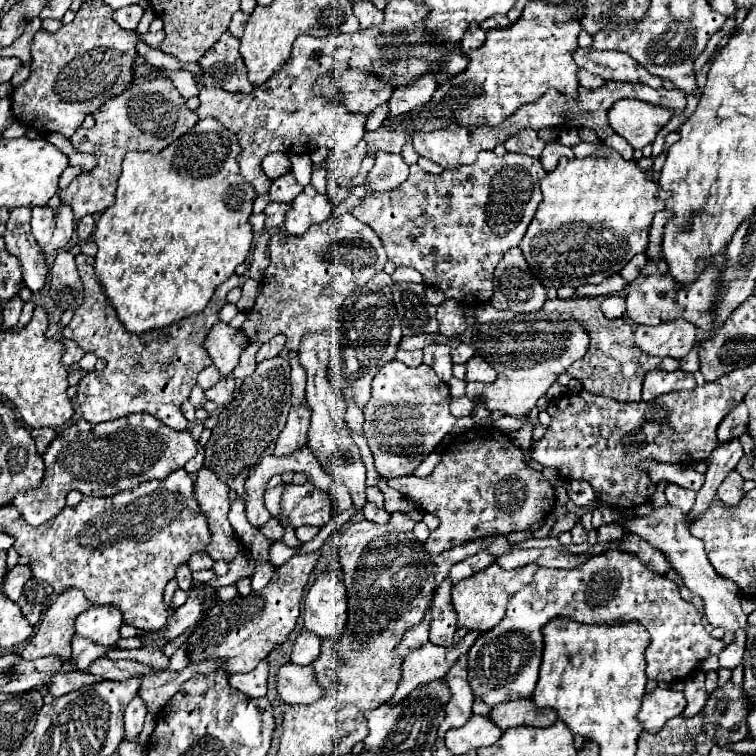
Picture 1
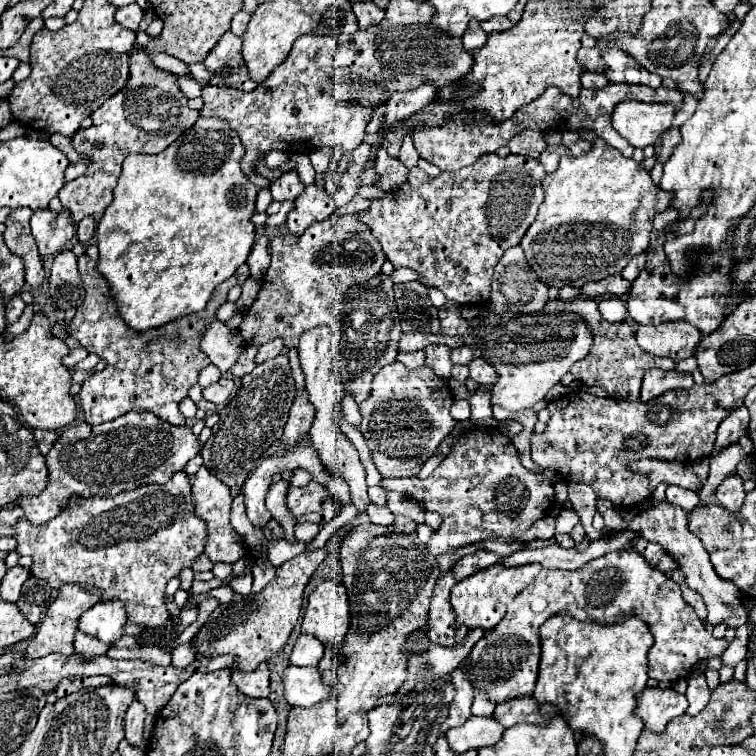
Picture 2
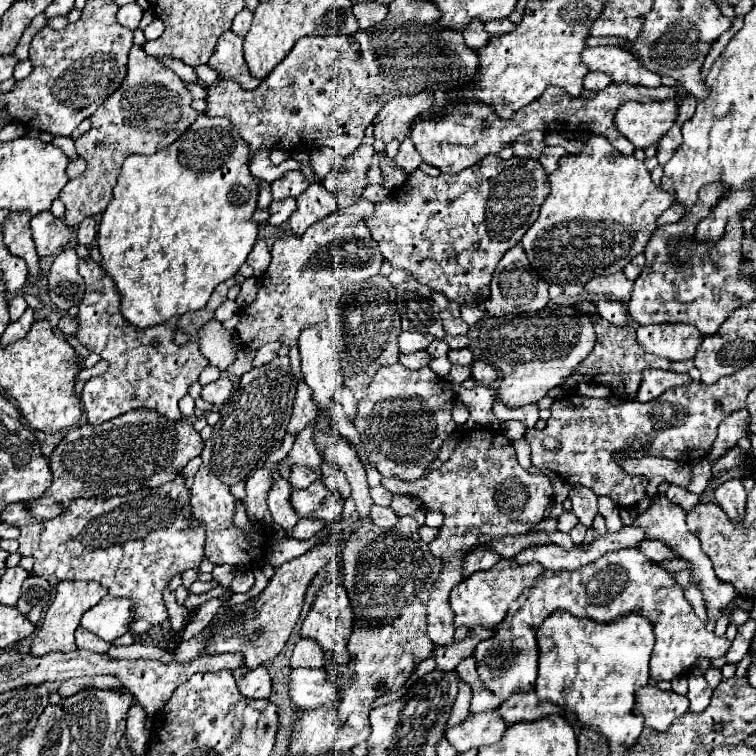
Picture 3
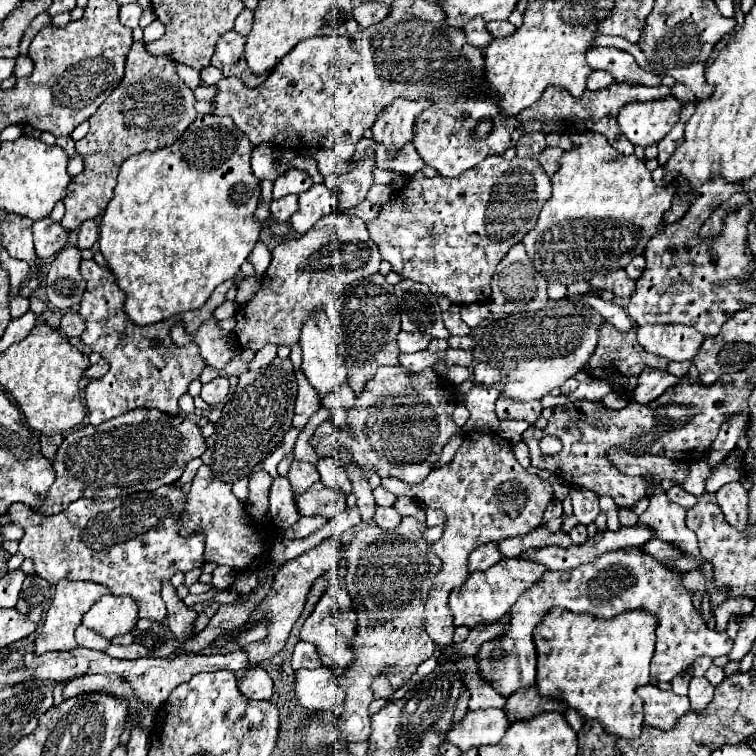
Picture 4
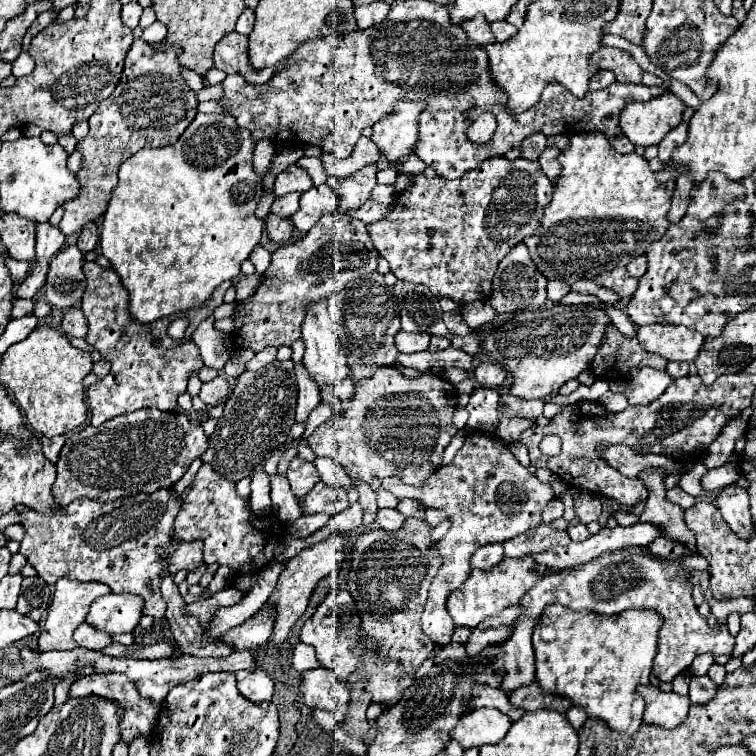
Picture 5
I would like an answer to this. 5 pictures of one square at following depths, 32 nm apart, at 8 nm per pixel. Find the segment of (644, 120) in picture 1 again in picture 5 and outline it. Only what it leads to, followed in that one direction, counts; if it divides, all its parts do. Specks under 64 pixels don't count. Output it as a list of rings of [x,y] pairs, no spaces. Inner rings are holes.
[[[666,92],[648,102],[632,102],[620,114],[622,132],[634,146],[652,146],[660,144],[662,138],[678,126],[684,102],[678,100],[672,92]]]

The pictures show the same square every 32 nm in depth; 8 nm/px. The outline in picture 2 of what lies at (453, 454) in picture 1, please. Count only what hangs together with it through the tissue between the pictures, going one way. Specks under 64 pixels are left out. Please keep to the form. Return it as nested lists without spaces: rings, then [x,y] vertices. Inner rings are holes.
[[[471,428],[461,434],[452,449],[452,452],[440,462],[440,466],[426,478],[384,478],[382,486],[394,492],[400,492],[416,502],[420,502],[426,510],[438,512],[442,516],[440,528],[432,534],[426,548],[430,554],[438,556],[444,552],[452,552],[460,546],[482,542],[494,536],[516,536],[526,532],[534,522],[546,516],[550,508],[554,508],[554,488],[544,478],[544,474],[530,472],[522,466],[518,450],[512,446],[510,438],[498,429],[490,432],[487,429]]]

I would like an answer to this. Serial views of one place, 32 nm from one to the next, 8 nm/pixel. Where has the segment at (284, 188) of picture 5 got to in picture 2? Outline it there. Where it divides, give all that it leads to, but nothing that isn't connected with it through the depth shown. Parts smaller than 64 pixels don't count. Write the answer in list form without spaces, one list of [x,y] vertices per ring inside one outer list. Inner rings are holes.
[[[286,172],[282,174],[280,178],[276,178],[270,186],[270,192],[272,192],[272,198],[278,200],[278,202],[284,202],[284,200],[294,200],[306,186],[298,180],[296,172]]]

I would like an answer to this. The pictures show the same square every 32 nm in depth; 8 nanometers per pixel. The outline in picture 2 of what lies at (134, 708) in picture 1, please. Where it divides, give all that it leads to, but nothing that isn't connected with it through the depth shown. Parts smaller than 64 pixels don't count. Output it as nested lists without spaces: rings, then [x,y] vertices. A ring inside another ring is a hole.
[[[134,700],[128,710],[126,710],[126,740],[138,748],[144,748],[144,738],[142,738],[142,728],[144,728],[144,706]]]

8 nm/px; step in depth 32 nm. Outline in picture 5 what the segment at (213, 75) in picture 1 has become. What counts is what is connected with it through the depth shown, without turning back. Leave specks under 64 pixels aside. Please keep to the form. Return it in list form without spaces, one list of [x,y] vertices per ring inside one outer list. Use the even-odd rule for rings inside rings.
[[[230,32],[228,36],[224,36],[220,40],[220,44],[216,44],[214,66],[224,70],[226,74],[242,74],[250,84],[264,84],[264,80],[268,80],[284,62],[280,62],[276,68],[266,68],[262,72],[254,72],[252,66],[248,64],[246,46],[248,46],[246,36],[238,34],[238,32]]]

